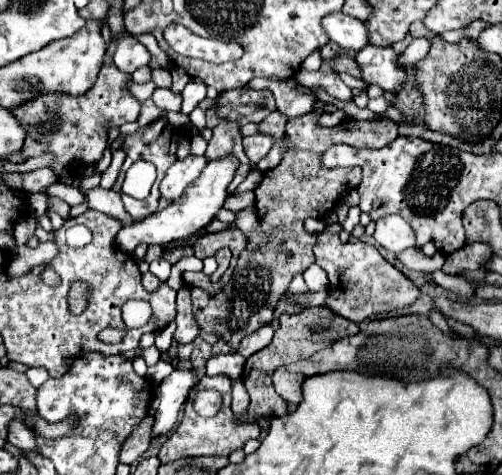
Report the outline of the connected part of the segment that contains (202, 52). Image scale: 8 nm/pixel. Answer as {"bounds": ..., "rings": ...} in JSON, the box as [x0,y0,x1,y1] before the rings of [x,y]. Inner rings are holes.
{"bounds":[163,22,243,62],"rings":[[[171,22],[163,30],[163,38],[169,42],[169,46],[173,46],[175,52],[181,52],[183,56],[191,58],[201,58],[209,62],[229,62],[243,56],[243,46],[239,46],[234,40],[223,42],[219,38],[201,38],[179,22]]]}

